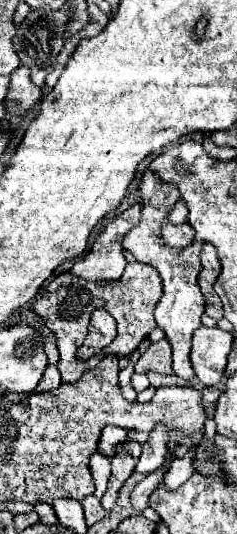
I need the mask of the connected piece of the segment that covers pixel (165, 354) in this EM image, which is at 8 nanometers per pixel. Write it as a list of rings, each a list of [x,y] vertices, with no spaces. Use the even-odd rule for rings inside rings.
[[[162,339],[158,343],[152,343],[148,347],[148,351],[140,357],[138,363],[135,365],[136,373],[147,374],[149,372],[159,373],[162,375],[172,375],[172,347],[170,341]]]

